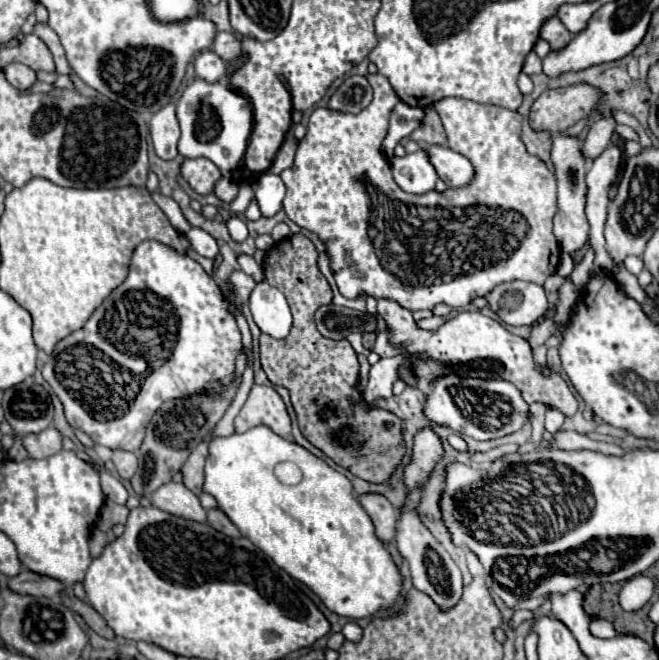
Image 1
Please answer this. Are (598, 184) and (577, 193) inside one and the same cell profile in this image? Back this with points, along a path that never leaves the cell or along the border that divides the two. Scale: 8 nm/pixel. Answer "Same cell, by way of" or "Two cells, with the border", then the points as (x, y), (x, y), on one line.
Two cells, with the border (588, 241), (590, 225), (587, 219), (587, 214), (585, 213), (585, 209), (587, 204), (588, 193), (586, 174), (588, 171), (589, 160)

